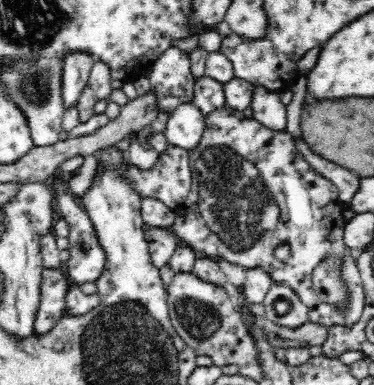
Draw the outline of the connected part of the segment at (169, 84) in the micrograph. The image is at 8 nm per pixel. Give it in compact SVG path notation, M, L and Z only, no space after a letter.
M170 47L156 61L153 62L153 72L150 74L151 94L156 101L157 114L170 118L180 106L194 103L196 99L195 85L197 80L192 76L190 56L178 48Z

